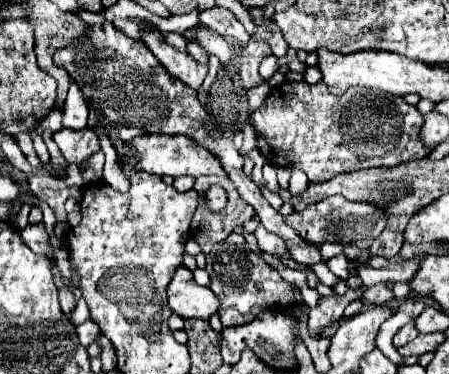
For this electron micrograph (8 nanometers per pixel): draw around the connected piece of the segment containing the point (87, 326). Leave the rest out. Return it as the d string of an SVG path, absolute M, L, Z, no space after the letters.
M88 320L88 322L84 322L84 324L80 324L78 328L76 328L76 332L78 332L78 338L80 338L80 344L84 346L84 348L88 348L94 340L96 340L96 336L98 336L98 326L92 322L92 320Z

